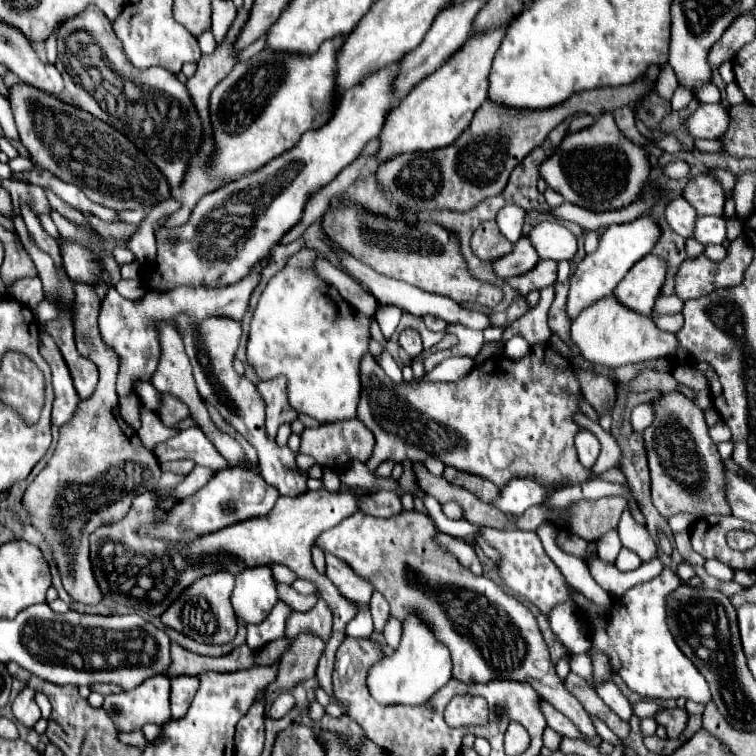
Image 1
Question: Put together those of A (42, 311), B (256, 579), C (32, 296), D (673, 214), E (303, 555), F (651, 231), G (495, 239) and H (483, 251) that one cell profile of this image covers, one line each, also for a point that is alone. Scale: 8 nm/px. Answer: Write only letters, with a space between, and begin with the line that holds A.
A
B
C
D
E
F
G H

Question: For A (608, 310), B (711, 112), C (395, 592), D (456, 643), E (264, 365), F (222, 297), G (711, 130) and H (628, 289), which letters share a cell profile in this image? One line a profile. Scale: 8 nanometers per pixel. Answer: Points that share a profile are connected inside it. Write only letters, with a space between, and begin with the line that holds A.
A
B G
C D
E
F
H

